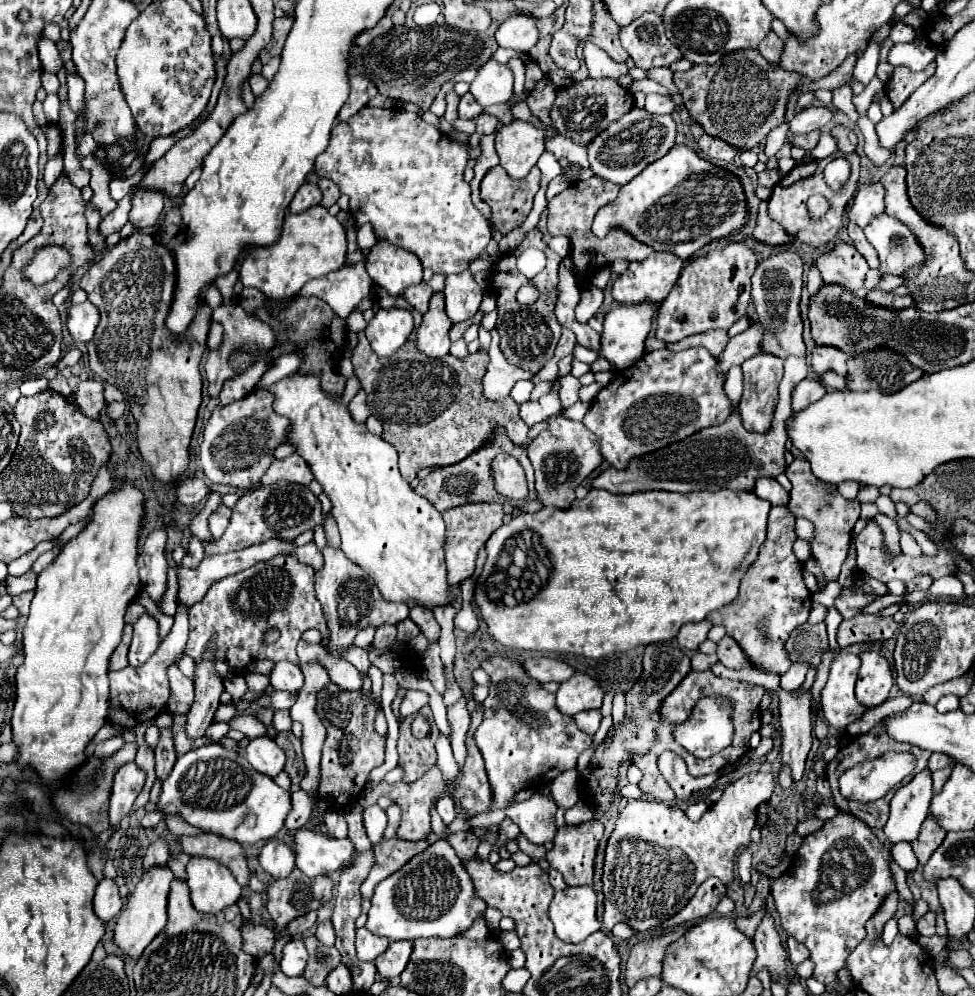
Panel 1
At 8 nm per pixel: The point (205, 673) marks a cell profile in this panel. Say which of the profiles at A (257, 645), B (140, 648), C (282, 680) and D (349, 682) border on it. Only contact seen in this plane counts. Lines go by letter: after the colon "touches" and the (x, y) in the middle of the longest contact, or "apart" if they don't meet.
A: touches (206, 652)
B: apart
C: apart
D: apart

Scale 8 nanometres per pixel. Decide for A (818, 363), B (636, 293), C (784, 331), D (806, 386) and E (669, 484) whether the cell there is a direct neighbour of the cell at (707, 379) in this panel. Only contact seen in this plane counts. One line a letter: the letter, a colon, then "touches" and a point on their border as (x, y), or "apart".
A: apart
B: apart
C: apart
D: apart
E: touches (671, 444)

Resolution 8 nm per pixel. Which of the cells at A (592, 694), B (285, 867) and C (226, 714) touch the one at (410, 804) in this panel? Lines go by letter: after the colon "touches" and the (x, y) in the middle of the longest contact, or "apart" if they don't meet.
A: apart
B: apart
C: apart

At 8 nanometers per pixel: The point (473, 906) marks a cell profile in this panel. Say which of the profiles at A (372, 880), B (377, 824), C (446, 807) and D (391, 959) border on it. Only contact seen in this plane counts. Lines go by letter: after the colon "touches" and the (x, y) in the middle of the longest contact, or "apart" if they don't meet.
A: touches (396, 870)
B: apart
C: apart
D: touches (400, 940)

